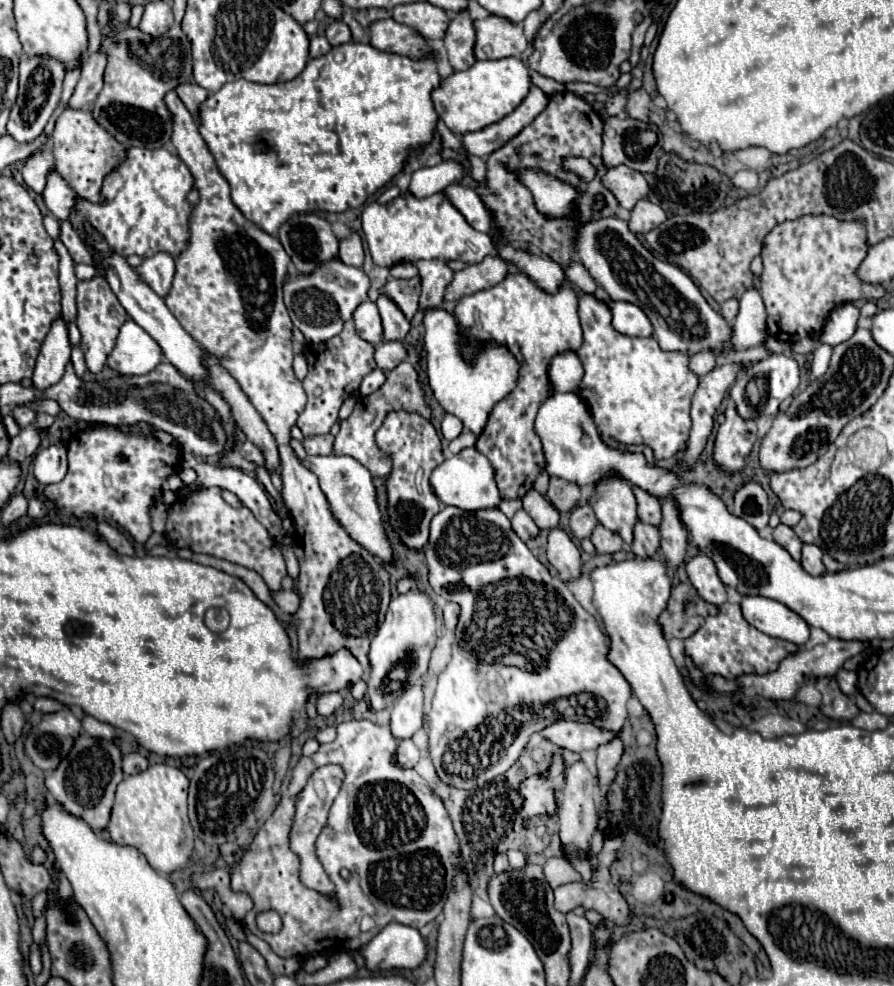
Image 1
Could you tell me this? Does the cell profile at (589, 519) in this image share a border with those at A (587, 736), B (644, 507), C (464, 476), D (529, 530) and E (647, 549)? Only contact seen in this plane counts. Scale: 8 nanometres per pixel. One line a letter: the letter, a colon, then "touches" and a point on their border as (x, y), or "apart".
A: apart
B: apart
C: apart
D: apart
E: apart

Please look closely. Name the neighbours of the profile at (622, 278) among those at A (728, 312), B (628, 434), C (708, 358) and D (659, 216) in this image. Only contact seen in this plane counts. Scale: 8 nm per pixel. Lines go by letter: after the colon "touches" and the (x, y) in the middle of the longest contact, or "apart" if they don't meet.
A: touches (723, 318)
B: touches (670, 350)
C: touches (707, 349)
D: touches (629, 226)

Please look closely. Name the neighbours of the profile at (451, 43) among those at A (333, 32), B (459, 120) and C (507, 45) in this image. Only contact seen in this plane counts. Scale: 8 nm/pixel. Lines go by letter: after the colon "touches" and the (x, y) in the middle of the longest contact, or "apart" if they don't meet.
A: apart
B: touches (467, 68)
C: touches (475, 40)

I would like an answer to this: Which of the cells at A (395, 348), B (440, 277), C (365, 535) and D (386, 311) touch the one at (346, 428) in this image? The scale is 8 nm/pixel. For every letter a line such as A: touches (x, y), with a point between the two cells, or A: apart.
A: touches (394, 367)
B: apart
C: touches (357, 461)
D: apart

